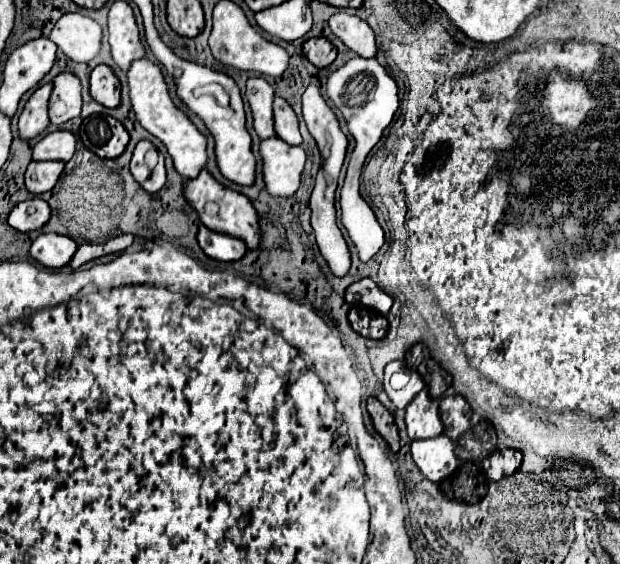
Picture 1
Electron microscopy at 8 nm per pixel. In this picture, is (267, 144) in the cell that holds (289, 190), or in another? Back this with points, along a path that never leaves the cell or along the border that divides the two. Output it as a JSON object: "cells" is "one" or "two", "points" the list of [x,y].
{"cells":"one","points":[[273,167]]}

